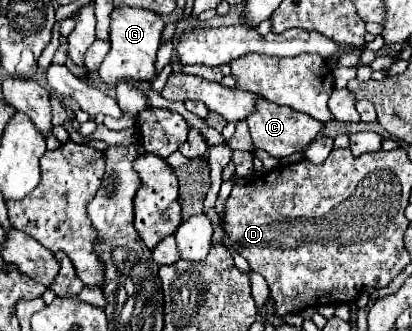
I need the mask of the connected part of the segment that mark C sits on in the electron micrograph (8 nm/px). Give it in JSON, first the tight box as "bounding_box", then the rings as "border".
{"bounding_box":[246,98,322,158],"border":[[[260,98],[256,104],[256,112],[246,118],[250,134],[252,134],[252,144],[256,150],[264,150],[274,158],[284,158],[294,152],[306,150],[308,144],[318,136],[322,122],[310,118],[308,114],[302,114],[290,106],[280,106],[270,100]]]}

